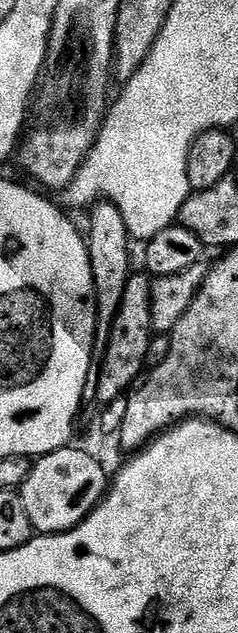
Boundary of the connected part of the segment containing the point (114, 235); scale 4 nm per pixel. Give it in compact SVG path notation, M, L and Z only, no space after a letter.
M93 202L88 214L88 230L86 241L90 256L90 272L96 289L96 345L92 347L93 359L103 358L106 348L110 344L110 328L114 324L114 316L118 316L118 304L122 304L122 292L126 289L126 280L134 272L132 254L128 251L130 239L126 220L112 202Z

